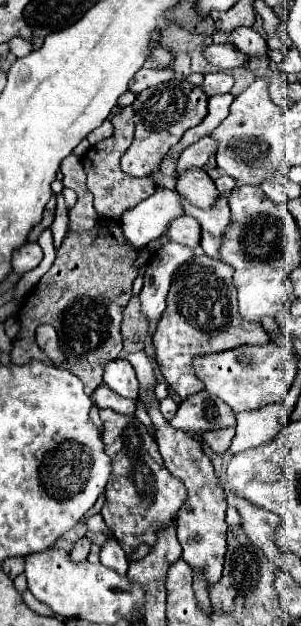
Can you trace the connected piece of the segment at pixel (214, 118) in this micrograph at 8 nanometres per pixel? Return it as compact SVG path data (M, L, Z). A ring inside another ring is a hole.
M215 95L209 99L209 115L203 119L203 123L199 123L197 127L189 129L183 139L169 151L169 153L181 153L185 147L189 147L191 143L195 143L197 139L209 135L215 127L219 127L219 123L223 123L223 119L229 115L229 105L233 103L233 95Z

